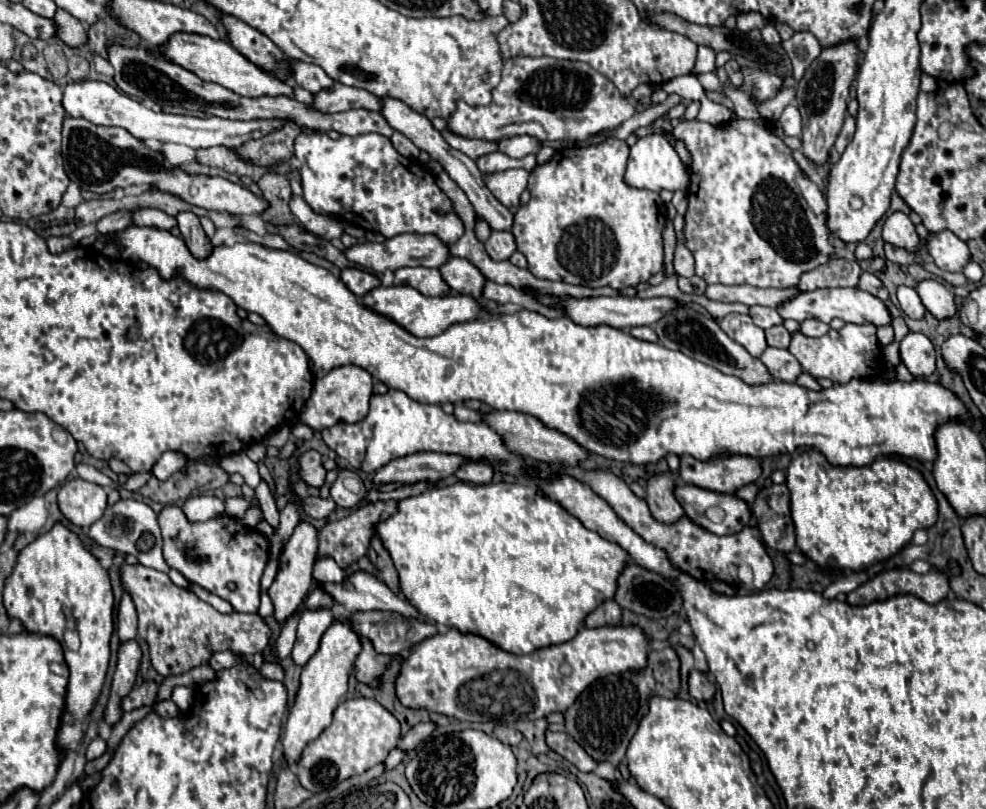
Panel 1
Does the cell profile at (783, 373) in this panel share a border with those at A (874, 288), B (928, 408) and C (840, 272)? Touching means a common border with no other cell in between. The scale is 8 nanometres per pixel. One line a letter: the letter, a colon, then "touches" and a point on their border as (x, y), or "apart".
A: apart
B: touches (784, 381)
C: apart

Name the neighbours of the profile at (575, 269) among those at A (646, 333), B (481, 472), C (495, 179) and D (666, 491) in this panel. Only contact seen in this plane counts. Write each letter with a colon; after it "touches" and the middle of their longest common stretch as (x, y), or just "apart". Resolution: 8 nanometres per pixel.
A: apart
B: apart
C: touches (527, 179)
D: apart

